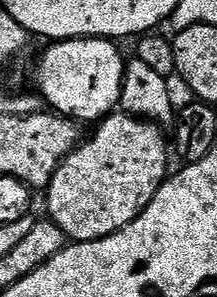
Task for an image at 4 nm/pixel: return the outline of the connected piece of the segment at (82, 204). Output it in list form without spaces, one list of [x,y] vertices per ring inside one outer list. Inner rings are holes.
[[[121,110],[107,116],[91,132],[94,133],[87,140],[85,137],[84,142],[79,143],[74,151],[62,159],[56,174],[44,189],[46,208],[50,211],[47,212],[49,219],[54,220],[56,226],[60,226],[60,230],[64,230],[67,241],[70,242],[99,240],[116,234],[121,228],[131,224],[150,205],[152,198],[168,178],[166,167],[170,164],[170,156],[172,160],[167,133],[165,136],[162,133],[165,131],[159,125],[148,120],[140,120]]]

